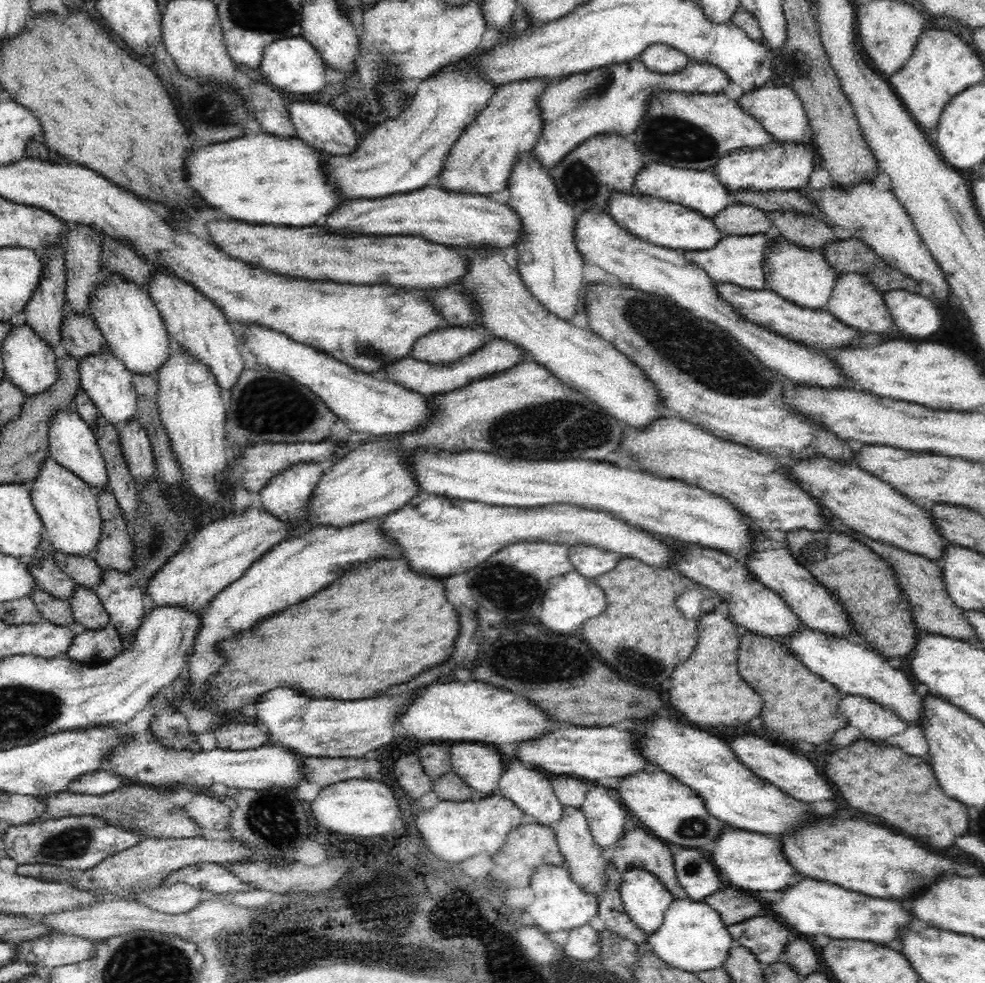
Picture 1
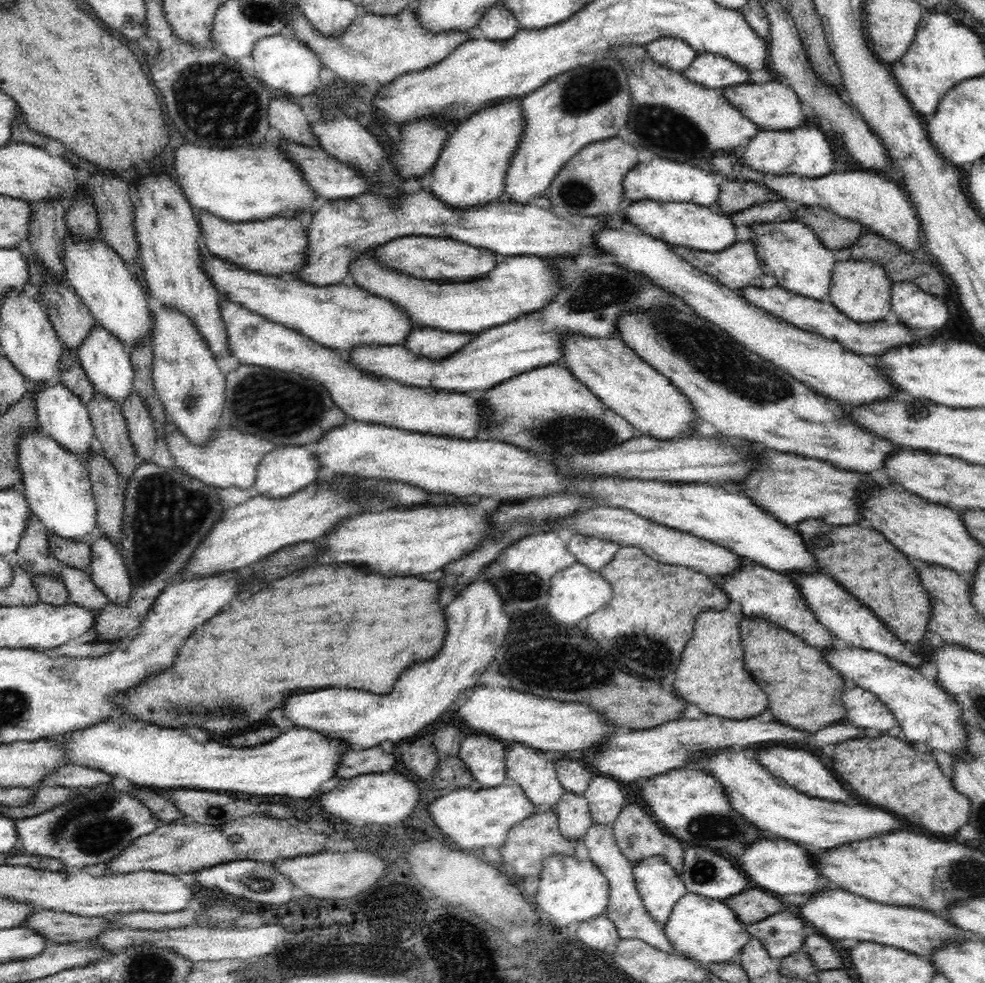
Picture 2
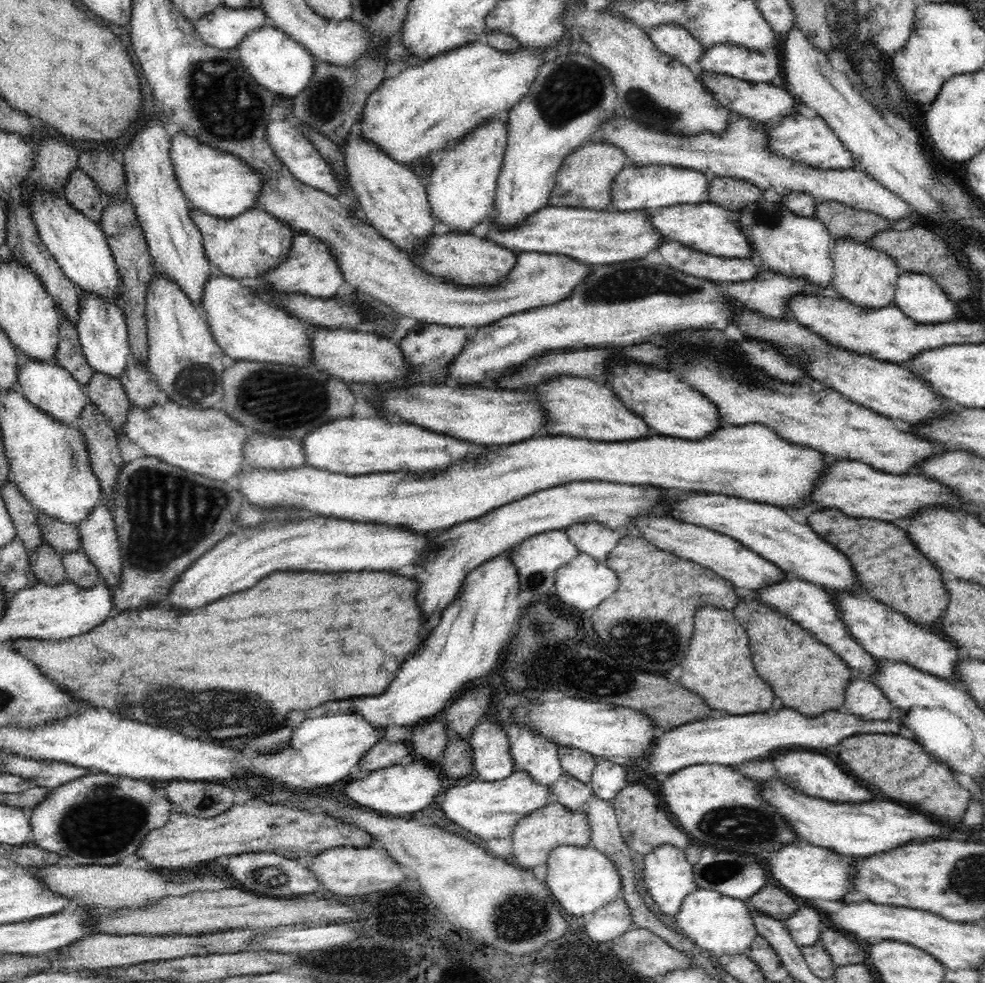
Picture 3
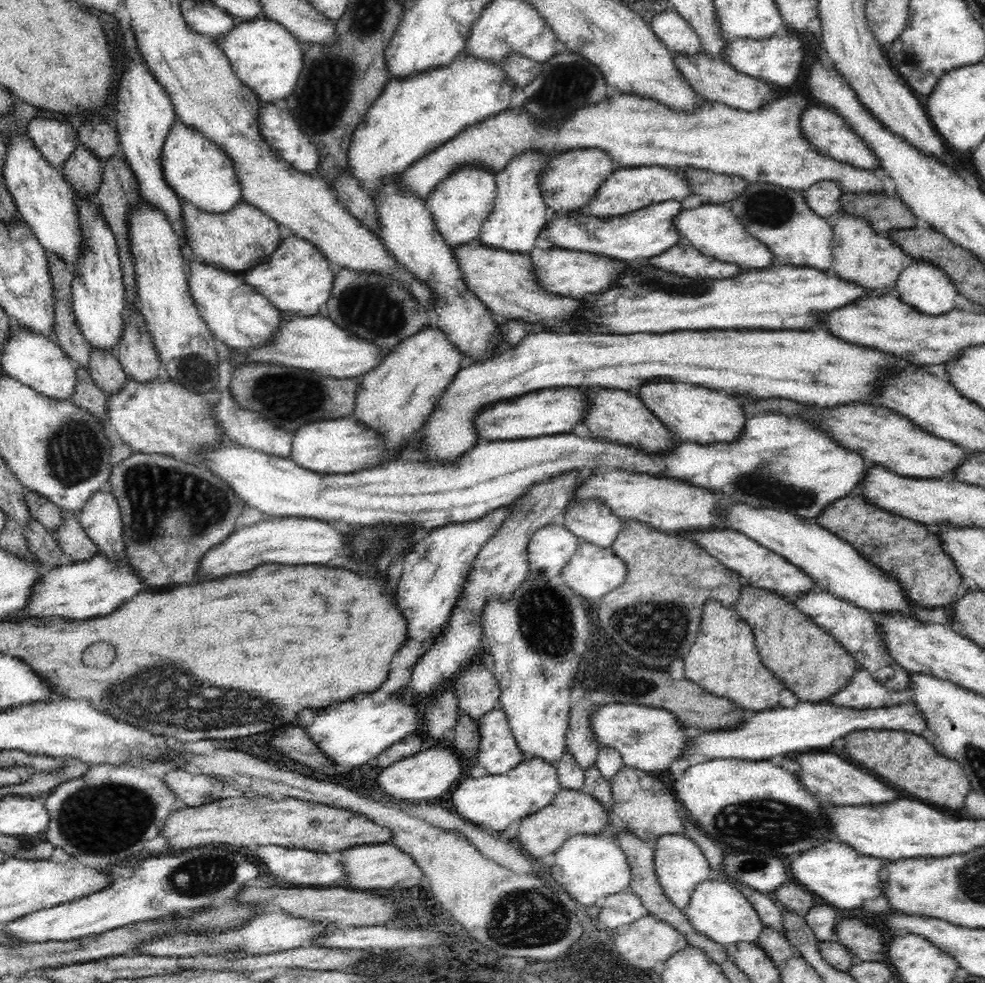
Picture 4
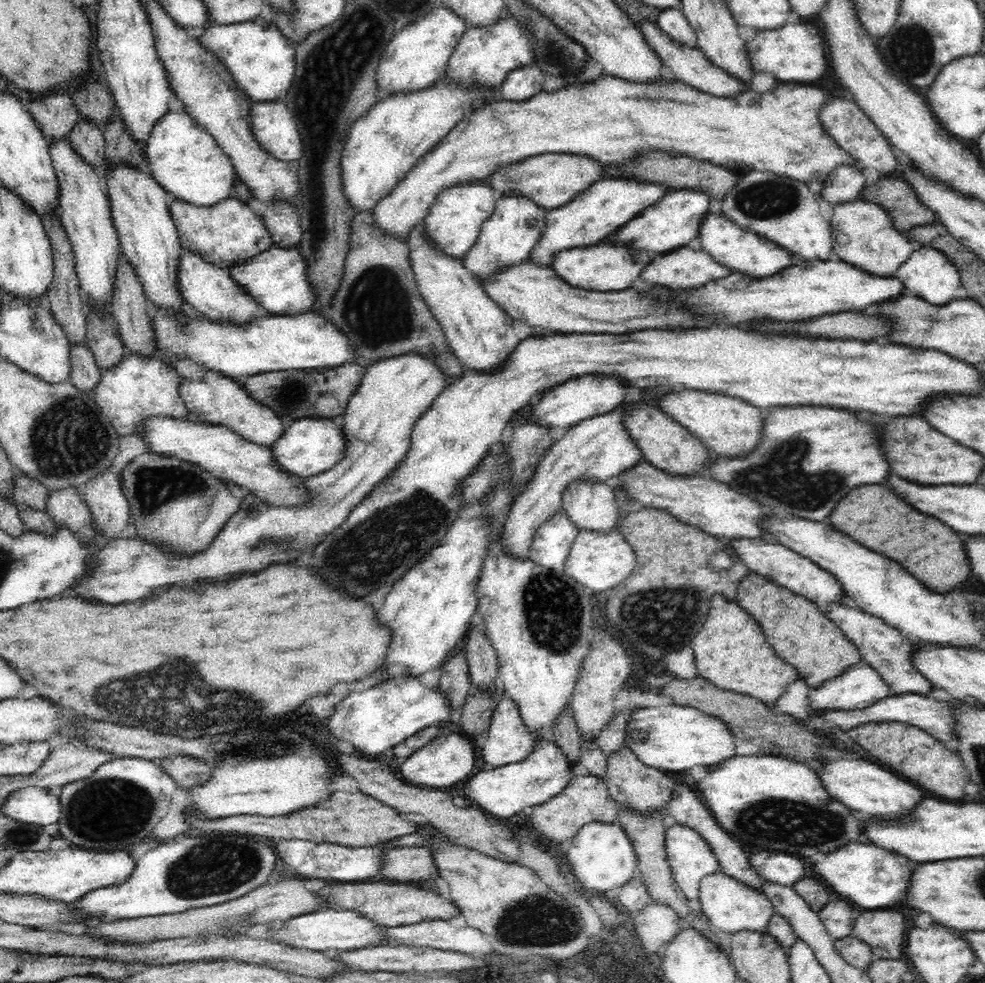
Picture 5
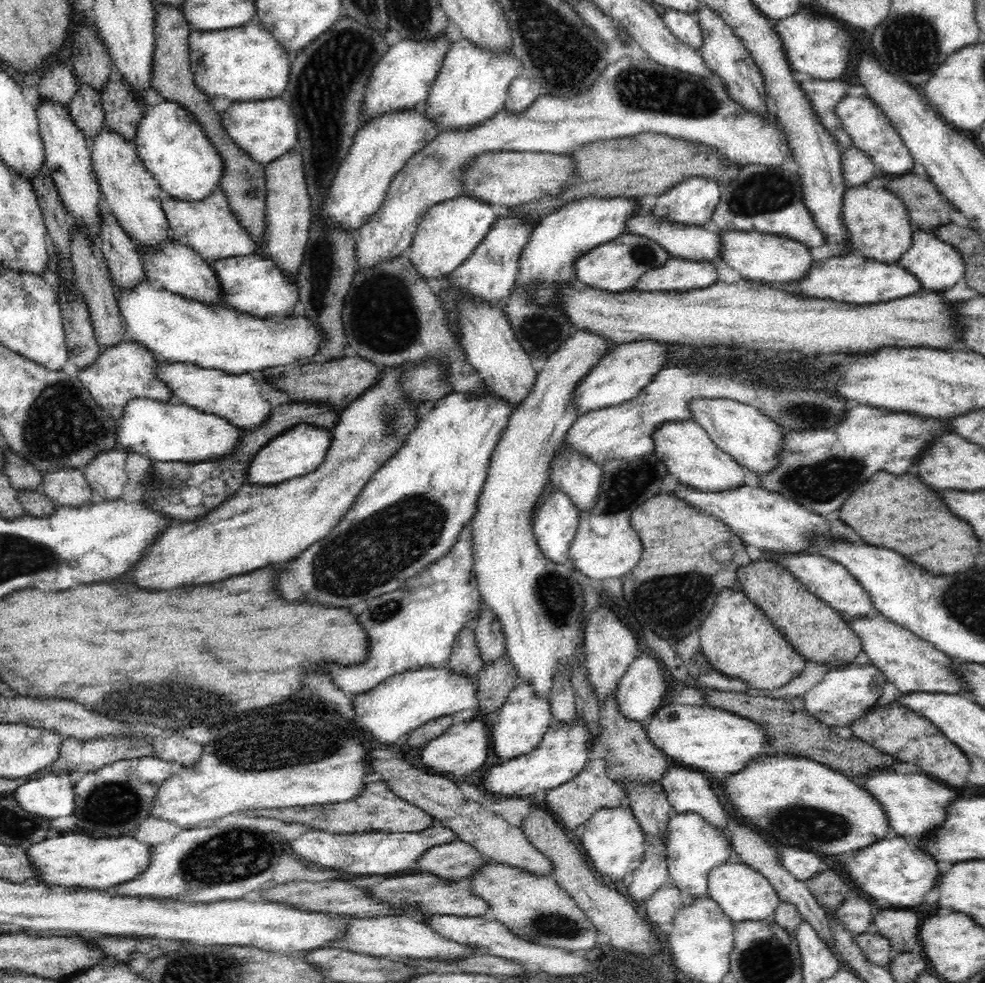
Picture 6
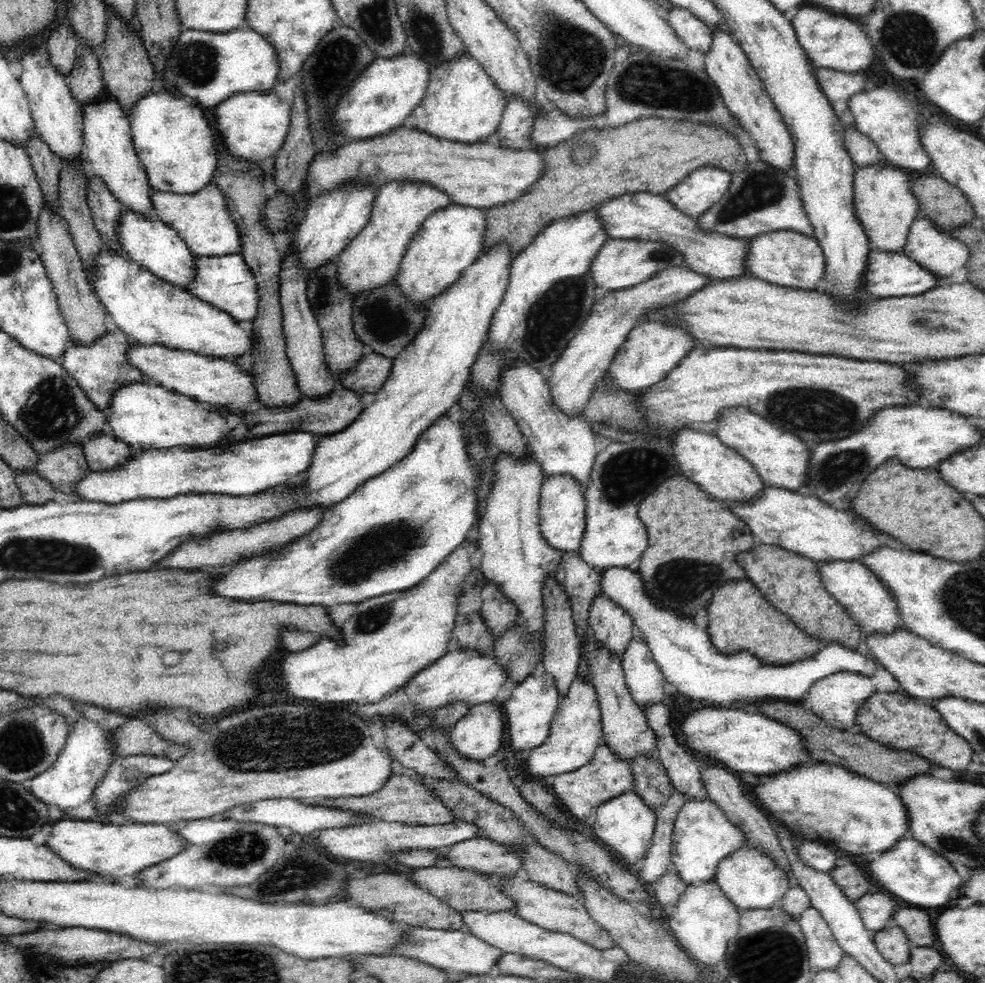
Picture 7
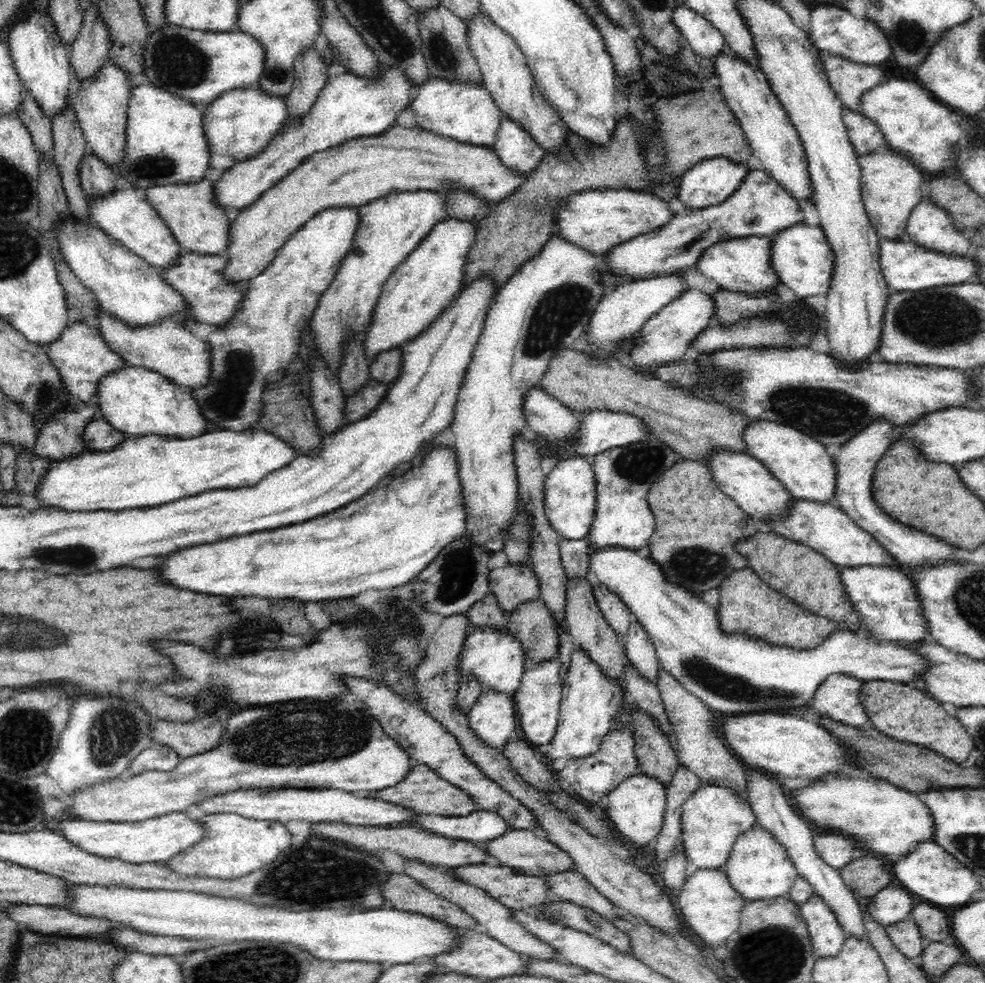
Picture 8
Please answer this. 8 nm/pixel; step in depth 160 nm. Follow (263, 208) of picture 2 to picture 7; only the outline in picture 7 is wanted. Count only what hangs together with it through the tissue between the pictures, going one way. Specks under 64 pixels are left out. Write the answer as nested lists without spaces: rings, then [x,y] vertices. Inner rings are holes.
[[[157,89],[133,104],[129,118],[133,147],[144,166],[150,188],[176,194],[196,194],[212,183],[220,156],[214,145],[214,130],[210,129],[200,106],[194,105],[189,98]]]

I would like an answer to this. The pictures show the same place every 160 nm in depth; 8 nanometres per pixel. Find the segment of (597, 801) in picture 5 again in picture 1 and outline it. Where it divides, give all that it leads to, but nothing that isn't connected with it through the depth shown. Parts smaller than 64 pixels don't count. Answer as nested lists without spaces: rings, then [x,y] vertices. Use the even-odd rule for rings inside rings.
[[[538,822],[520,825],[512,830],[506,837],[504,846],[492,856],[492,860],[495,865],[488,874],[489,878],[493,881],[497,880],[497,885],[503,884],[507,889],[528,888],[532,874],[545,863],[554,863],[556,866],[565,863],[557,844],[555,829]]]

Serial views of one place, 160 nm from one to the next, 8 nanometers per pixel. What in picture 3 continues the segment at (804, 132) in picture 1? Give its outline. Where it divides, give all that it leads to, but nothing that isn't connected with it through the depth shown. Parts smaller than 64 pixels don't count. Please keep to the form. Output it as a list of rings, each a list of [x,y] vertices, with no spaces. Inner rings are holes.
[[[704,70],[698,79],[701,80],[701,85],[705,87],[710,97],[724,106],[724,109],[740,114],[740,117],[758,119],[760,122],[769,122],[777,116],[790,115],[796,102],[785,87],[779,84],[747,82],[746,79],[736,78],[734,75],[719,74],[718,71],[708,73]]]

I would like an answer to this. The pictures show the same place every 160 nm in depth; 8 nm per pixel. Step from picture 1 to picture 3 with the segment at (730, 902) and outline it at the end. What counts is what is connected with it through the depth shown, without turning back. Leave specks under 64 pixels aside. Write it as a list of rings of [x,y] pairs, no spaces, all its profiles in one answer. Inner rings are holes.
[[[766,885],[761,888],[747,899],[746,903],[751,914],[761,912],[780,921],[785,921],[803,906],[803,900],[775,885]]]

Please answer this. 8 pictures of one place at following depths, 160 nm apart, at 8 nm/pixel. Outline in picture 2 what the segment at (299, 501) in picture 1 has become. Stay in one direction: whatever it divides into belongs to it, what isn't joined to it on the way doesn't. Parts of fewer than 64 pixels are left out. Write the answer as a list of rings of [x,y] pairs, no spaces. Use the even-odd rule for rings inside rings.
[[[277,445],[273,449],[266,451],[261,456],[260,462],[257,463],[254,487],[262,496],[268,495],[272,498],[284,498],[286,495],[294,494],[294,492],[306,488],[322,473],[320,464],[317,464],[316,456],[313,456],[308,451],[307,445]]]

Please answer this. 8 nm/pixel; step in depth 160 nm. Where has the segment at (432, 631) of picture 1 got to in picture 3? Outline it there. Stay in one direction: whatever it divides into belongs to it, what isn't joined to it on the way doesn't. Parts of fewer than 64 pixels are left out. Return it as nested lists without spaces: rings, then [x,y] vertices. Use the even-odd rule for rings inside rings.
[[[274,572],[266,578],[262,578],[256,586],[236,592],[232,596],[220,598],[200,610],[188,610],[184,614],[176,614],[170,608],[158,608],[158,606],[146,606],[146,608],[134,608],[108,617],[99,626],[90,630],[87,634],[62,639],[59,642],[52,639],[26,639],[13,640],[13,649],[22,656],[32,661],[56,686],[68,693],[75,700],[85,703],[92,708],[106,708],[114,713],[129,718],[133,721],[146,723],[156,727],[173,730],[178,734],[193,739],[203,739],[204,736],[212,736],[215,739],[234,738],[234,736],[246,736],[256,732],[274,731],[274,728],[284,724],[284,718],[290,710],[306,710],[320,706],[328,700],[348,700],[352,697],[377,696],[388,689],[389,683],[396,676],[396,670],[408,658],[408,654],[420,648],[420,642],[425,638],[420,636],[420,630],[426,622],[420,622],[420,606],[416,606],[416,582],[410,578],[394,576],[390,572]],[[106,646],[106,654],[112,654],[110,660],[102,658],[98,662],[90,660],[86,656],[86,648],[100,648]]]

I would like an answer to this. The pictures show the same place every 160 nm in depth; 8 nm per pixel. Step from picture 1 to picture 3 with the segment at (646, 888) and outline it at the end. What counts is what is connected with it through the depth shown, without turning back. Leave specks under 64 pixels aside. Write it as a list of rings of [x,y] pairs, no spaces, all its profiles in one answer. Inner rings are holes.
[[[662,844],[642,857],[642,875],[649,895],[661,912],[668,916],[675,916],[679,912],[684,898],[697,889],[694,863],[687,859],[686,850],[676,847],[675,844]]]

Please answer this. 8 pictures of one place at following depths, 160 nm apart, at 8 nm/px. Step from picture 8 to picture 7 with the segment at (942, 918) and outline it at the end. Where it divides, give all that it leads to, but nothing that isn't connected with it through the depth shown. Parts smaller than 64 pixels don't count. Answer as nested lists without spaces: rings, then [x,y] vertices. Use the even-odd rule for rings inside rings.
[[[912,906],[895,910],[891,924],[899,926],[913,946],[937,946],[935,928],[926,910]]]

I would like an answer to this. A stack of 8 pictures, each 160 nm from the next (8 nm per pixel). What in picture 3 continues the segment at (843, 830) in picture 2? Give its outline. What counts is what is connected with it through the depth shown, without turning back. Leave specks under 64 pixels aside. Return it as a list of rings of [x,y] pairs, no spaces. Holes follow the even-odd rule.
[[[776,777],[762,781],[762,793],[770,801],[775,810],[786,818],[794,827],[798,840],[808,840],[814,846],[828,846],[828,850],[840,855],[852,855],[856,858],[874,856],[880,852],[888,852],[892,848],[900,848],[912,840],[924,838],[942,838],[950,836],[950,828],[934,824],[920,810],[908,810],[896,802],[864,802],[864,804],[836,804],[821,798],[812,798],[788,786]]]

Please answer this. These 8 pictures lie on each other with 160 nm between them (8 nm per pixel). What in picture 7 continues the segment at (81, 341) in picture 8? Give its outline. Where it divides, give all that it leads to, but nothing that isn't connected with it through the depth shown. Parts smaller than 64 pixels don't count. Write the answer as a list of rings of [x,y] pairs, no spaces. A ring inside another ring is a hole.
[[[116,328],[111,333],[105,332],[100,338],[94,339],[90,343],[70,342],[59,359],[66,372],[76,379],[77,384],[80,385],[89,400],[101,411],[106,411],[109,406],[109,398],[117,387],[124,383],[148,379],[128,361],[128,357],[124,354],[125,348],[131,342],[125,332]]]

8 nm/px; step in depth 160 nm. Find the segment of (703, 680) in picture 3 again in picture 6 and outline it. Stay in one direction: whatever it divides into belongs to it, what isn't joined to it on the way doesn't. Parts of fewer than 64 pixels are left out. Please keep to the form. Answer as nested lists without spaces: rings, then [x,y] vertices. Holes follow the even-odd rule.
[[[723,589],[718,594],[711,613],[701,622],[698,649],[718,671],[739,677],[748,688],[760,691],[788,684],[808,662],[784,632],[776,628],[775,623],[742,590]]]

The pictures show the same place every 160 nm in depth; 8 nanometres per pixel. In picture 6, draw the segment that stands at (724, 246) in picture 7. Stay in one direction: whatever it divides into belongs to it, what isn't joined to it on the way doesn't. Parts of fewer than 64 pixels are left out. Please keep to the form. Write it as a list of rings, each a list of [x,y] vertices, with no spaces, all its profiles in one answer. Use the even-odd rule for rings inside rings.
[[[639,201],[635,209],[629,214],[626,219],[624,230],[628,230],[629,234],[634,234],[637,237],[646,237],[654,241],[666,250],[667,255],[678,258],[684,258],[688,261],[704,261],[712,263],[714,258],[722,256],[722,239],[720,234],[711,225],[702,227],[693,224],[680,224],[671,220],[664,219],[664,216],[655,216],[654,211],[644,210],[639,205]]]

